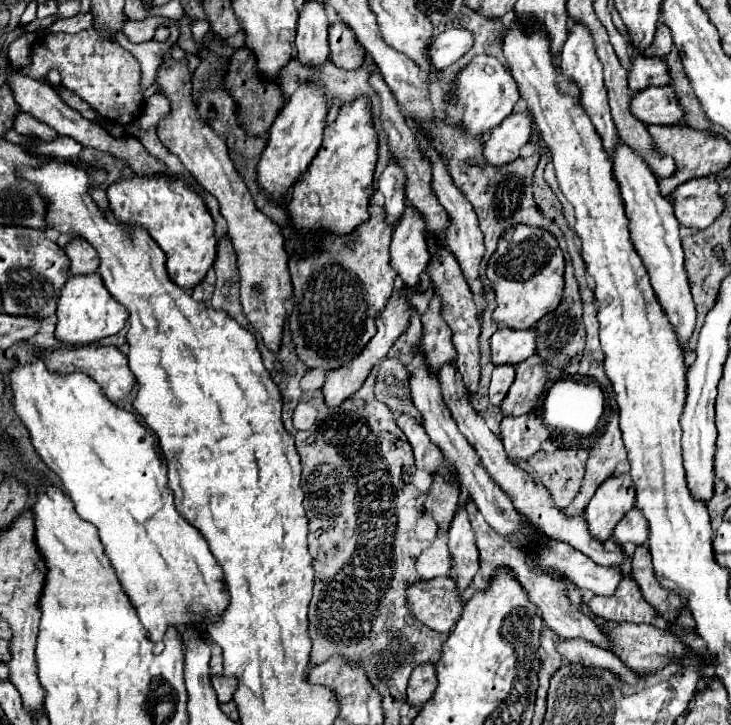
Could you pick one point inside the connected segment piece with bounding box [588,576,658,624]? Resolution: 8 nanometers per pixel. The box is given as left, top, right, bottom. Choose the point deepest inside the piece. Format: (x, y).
(627, 605)

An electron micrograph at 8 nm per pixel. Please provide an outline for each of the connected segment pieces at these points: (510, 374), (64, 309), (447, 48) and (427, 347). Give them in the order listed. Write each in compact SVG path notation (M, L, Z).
M508 364L494 368L492 382L490 382L490 394L488 394L490 404L498 406L504 400L504 396L508 394L508 388L514 382L514 372L516 372L516 368L514 366L508 366Z
M98 274L70 276L62 288L56 308L56 340L70 346L92 344L100 338L118 334L128 320L128 312L110 296Z
M464 28L446 30L436 36L428 48L428 60L432 60L432 68L444 70L454 64L468 48L472 46L472 34Z
M432 298L428 310L422 314L422 350L426 354L428 370L438 374L440 366L456 360L456 350L452 346L452 332L444 318L440 316L440 300Z

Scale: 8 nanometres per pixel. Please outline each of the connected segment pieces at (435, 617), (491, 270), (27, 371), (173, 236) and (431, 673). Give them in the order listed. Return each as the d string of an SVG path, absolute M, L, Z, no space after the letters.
M450 576L408 584L406 600L412 614L436 632L448 632L460 618L464 606L464 600L456 594L456 584Z
M520 224L512 228L510 238L500 238L496 252L488 260L486 278L492 282L496 294L492 320L502 328L532 328L560 304L564 288L564 254L550 232Z
M36 358L34 362L14 360L8 370L8 378L14 410L28 428L34 450L40 454L42 462L60 476L74 502L76 514L98 528L104 552L114 566L124 592L136 606L142 624L148 628L152 642L156 644L154 654L164 648L162 634L168 624L174 624L176 628L190 620L204 624L202 612L208 612L210 616L220 614L228 606L222 570L210 554L204 536L200 536L200 532L196 532L196 528L192 528L192 524L188 524L188 520L184 520L184 516L176 510L172 490L168 488L168 468L158 452L156 438L138 424L132 412L112 404L90 376L50 372L46 362Z
M132 174L130 178L118 178L114 184L110 184L106 194L116 220L124 220L124 224L138 224L150 232L166 254L170 278L180 284L180 288L194 288L206 276L216 258L214 220L204 200L190 190L180 176Z
M432 664L418 666L408 682L408 692L406 692L406 704L420 708L436 690L436 670Z

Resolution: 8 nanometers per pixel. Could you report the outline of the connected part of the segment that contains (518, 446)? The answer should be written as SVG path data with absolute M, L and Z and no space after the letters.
M524 414L518 418L506 416L500 424L500 432L504 450L512 462L528 460L540 450L542 442L550 438L546 424L534 414Z

